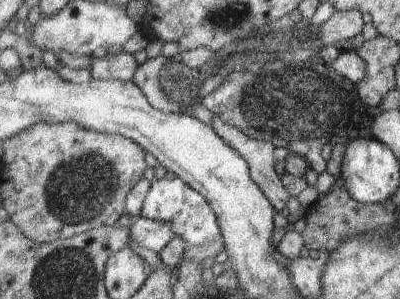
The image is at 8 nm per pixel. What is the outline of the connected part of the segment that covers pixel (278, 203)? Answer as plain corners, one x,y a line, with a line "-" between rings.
213,116
211,128
247,161
251,169
251,179
257,183
276,211
283,211
287,207
290,195
283,187
281,176
275,171
275,147
245,135
240,129
225,124
219,117

